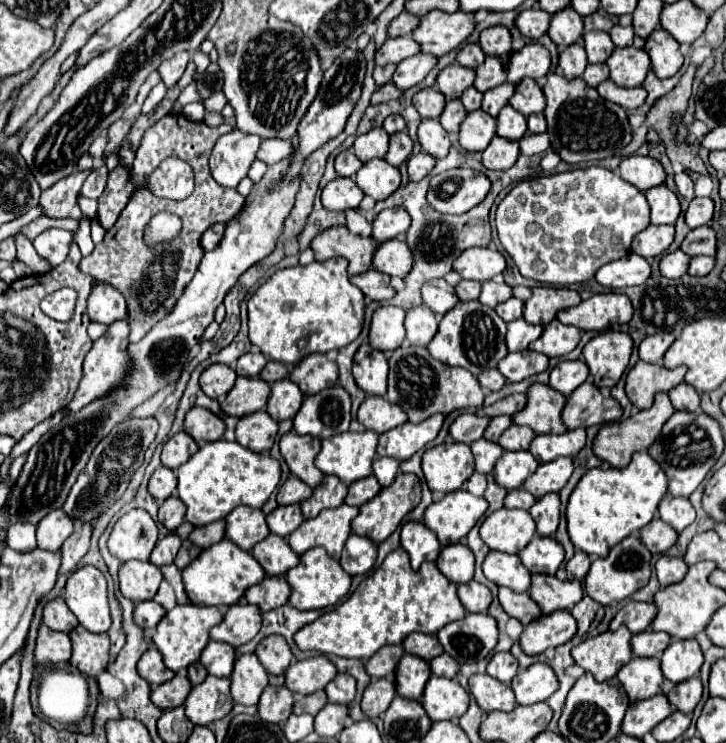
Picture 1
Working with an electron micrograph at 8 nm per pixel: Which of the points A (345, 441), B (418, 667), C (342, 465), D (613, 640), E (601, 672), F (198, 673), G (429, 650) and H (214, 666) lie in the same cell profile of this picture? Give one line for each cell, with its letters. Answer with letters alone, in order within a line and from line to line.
A C
B
D E
F
G
H

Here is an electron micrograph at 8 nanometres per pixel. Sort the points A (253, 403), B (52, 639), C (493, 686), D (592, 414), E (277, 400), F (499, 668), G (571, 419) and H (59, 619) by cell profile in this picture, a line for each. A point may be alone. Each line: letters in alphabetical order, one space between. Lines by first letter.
A
B
C
D G
E
F
H

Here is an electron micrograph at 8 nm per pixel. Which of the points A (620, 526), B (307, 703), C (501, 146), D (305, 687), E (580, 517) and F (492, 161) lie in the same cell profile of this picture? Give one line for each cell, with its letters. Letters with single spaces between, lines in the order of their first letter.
A E
B
C F
D

